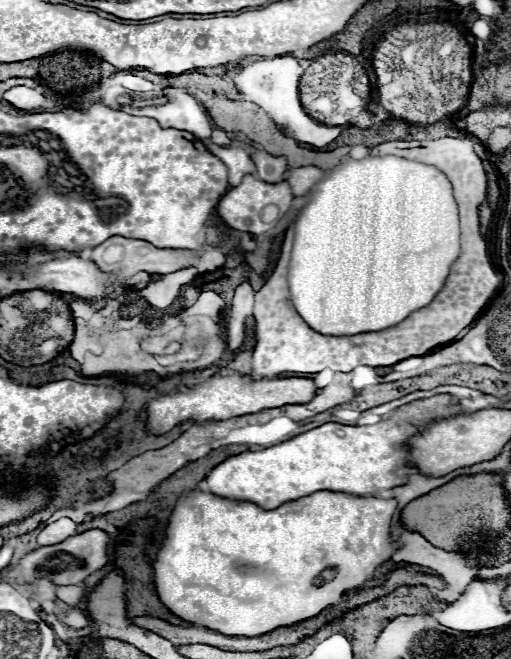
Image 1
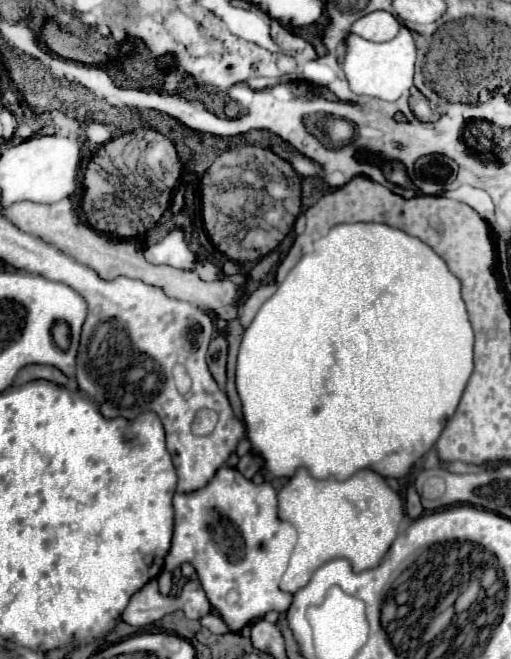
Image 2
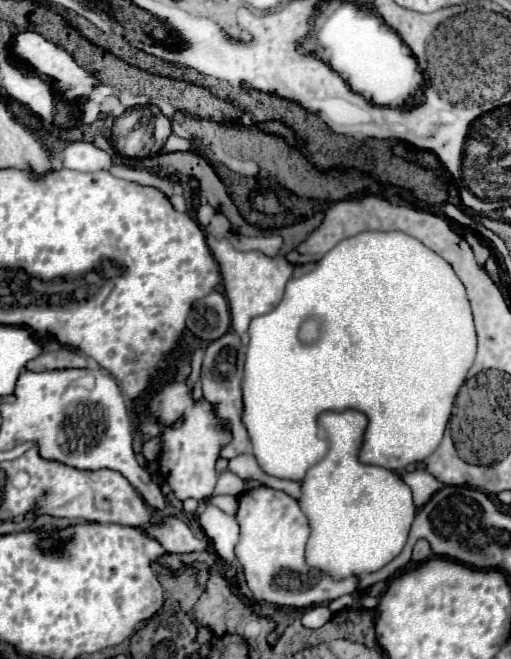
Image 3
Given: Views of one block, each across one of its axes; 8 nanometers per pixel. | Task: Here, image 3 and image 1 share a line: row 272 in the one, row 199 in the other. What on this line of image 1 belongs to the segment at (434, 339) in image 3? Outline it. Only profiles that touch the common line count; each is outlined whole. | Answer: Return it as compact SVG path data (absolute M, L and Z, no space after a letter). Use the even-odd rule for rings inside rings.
M366 156L362 160L346 160L336 164L326 172L326 176L316 182L308 194L306 204L300 208L294 224L294 244L292 244L292 256L288 266L288 288L290 298L298 314L304 318L304 322L326 336L354 336L364 332L380 332L386 328L392 328L406 320L412 312L428 306L434 296L444 288L446 276L450 274L450 268L454 260L460 256L460 220L458 220L458 204L454 200L452 184L446 180L444 172L438 172L438 168L430 164L422 164L416 160L400 158L400 156Z

